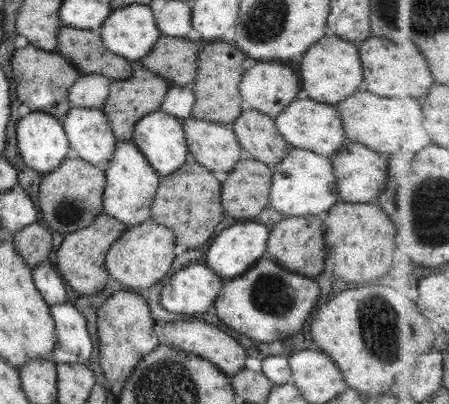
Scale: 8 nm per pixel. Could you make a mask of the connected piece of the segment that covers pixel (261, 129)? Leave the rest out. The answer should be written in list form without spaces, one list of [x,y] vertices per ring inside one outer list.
[[[256,110],[241,112],[233,121],[232,131],[238,144],[262,164],[276,164],[289,146],[274,128],[274,122]]]

